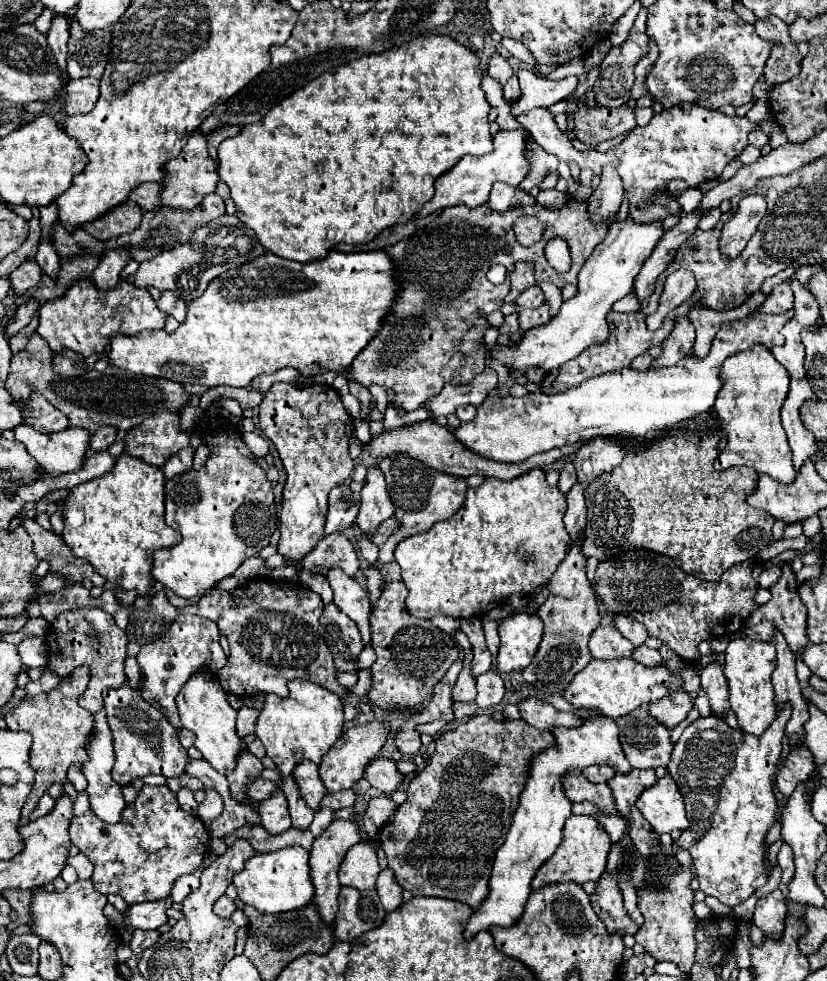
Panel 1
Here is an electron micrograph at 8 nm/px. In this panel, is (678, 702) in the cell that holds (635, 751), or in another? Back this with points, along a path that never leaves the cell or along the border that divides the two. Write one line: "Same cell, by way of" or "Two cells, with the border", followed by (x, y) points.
Two cells, with the border (647, 710), (654, 718), (656, 718), (656, 720), (659, 720), (662, 724), (665, 724), (669, 729), (671, 729)

